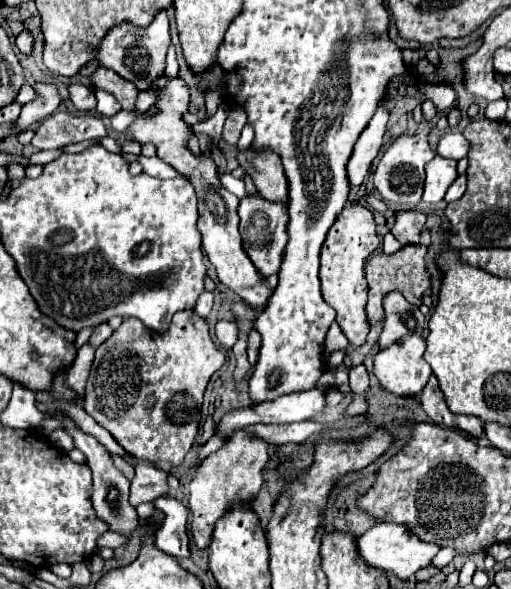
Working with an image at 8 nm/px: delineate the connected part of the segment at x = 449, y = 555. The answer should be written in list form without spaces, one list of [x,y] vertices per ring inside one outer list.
[[[442,549],[442,551],[434,557],[434,561],[432,561],[430,565],[432,565],[432,567],[442,569],[444,565],[448,565],[448,561],[452,561],[452,559],[454,559],[454,555],[456,555],[456,551],[454,551],[454,549]]]

